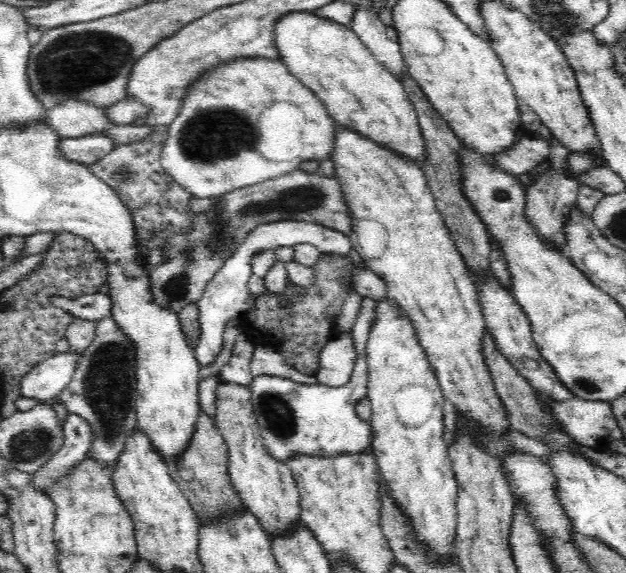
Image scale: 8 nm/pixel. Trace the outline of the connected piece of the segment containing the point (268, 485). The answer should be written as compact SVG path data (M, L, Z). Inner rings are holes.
M218 382L218 421L215 426L228 444L228 470L235 492L245 505L245 509L258 520L259 525L271 539L296 531L302 525L302 504L300 490L291 469L267 455L263 441L255 424L251 390L235 383Z

